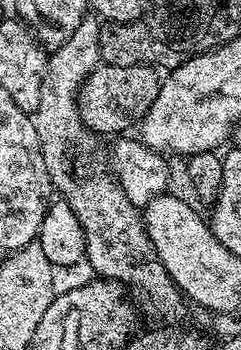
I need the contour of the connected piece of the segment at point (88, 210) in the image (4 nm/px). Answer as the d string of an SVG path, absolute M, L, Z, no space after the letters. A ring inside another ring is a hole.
M84 17L82 24L74 28L74 36L49 53L46 76L42 76L42 93L32 123L38 132L42 160L46 160L46 172L55 193L70 204L74 216L78 216L78 224L82 224L86 236L84 256L93 266L94 274L130 288L133 295L140 296L146 313L156 318L168 318L179 308L182 295L162 260L158 260L158 252L154 252L141 207L126 200L126 192L122 192L110 169L106 146L100 143L103 141L94 131L86 128L76 103L82 84L101 65L101 25L99 17Z

